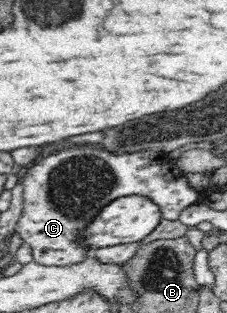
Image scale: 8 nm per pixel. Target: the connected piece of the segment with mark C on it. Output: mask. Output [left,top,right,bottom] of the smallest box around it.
[16,146,211,265]

